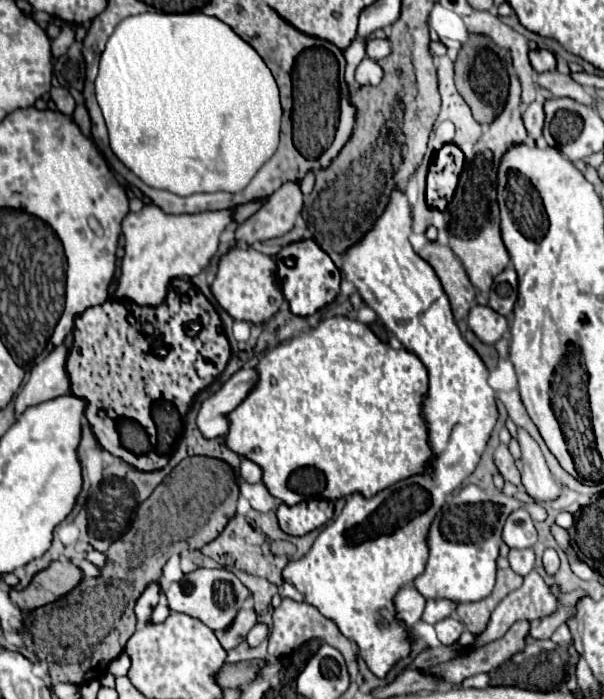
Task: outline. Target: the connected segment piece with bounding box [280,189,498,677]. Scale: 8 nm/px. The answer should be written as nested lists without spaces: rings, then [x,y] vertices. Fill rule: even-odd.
[[[392,189],[388,205],[376,217],[372,229],[366,231],[360,241],[350,245],[340,259],[346,279],[358,289],[364,303],[374,309],[378,319],[398,337],[402,347],[414,353],[428,371],[428,393],[422,403],[422,417],[428,425],[428,445],[432,449],[432,461],[428,465],[430,473],[426,473],[426,477],[408,477],[398,481],[370,499],[362,493],[352,493],[346,499],[342,513],[328,522],[316,537],[308,555],[300,561],[288,563],[284,569],[284,583],[280,587],[280,597],[314,605],[324,617],[332,619],[348,639],[354,639],[360,647],[362,659],[376,677],[386,677],[390,667],[410,653],[410,641],[404,625],[394,617],[392,599],[402,585],[412,583],[412,579],[424,571],[424,563],[428,559],[428,527],[434,515],[442,509],[446,497],[474,473],[498,419],[494,389],[488,385],[488,369],[456,327],[448,297],[444,295],[436,273],[414,253],[408,239],[410,225],[412,213],[406,191]]]

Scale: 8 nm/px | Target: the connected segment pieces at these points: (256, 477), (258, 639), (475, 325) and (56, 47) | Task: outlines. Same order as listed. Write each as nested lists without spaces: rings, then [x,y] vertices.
[[[240,459],[240,477],[246,483],[260,483],[262,471],[260,471],[260,467],[256,467],[256,463],[252,463],[248,459]]]
[[[258,623],[258,625],[248,633],[246,641],[248,641],[250,647],[258,647],[266,635],[268,635],[268,627],[266,627],[264,623]]]
[[[476,305],[470,309],[468,325],[482,343],[496,343],[502,337],[502,333],[508,329],[506,317],[492,311],[486,305]]]
[[[66,25],[66,27],[60,31],[60,35],[52,41],[53,56],[60,57],[60,55],[64,55],[64,53],[68,51],[68,47],[72,45],[72,41],[74,41],[74,27],[72,27],[72,25]]]

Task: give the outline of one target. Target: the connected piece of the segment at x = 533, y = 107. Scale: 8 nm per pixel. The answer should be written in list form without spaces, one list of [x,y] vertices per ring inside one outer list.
[[[532,101],[526,107],[524,125],[532,139],[538,139],[542,135],[542,127],[544,127],[544,103],[542,101]]]

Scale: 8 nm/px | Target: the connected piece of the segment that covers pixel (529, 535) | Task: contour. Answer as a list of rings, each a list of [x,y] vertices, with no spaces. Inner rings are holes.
[[[516,509],[508,515],[504,529],[502,529],[502,541],[508,547],[526,549],[536,543],[536,527],[524,509]]]

